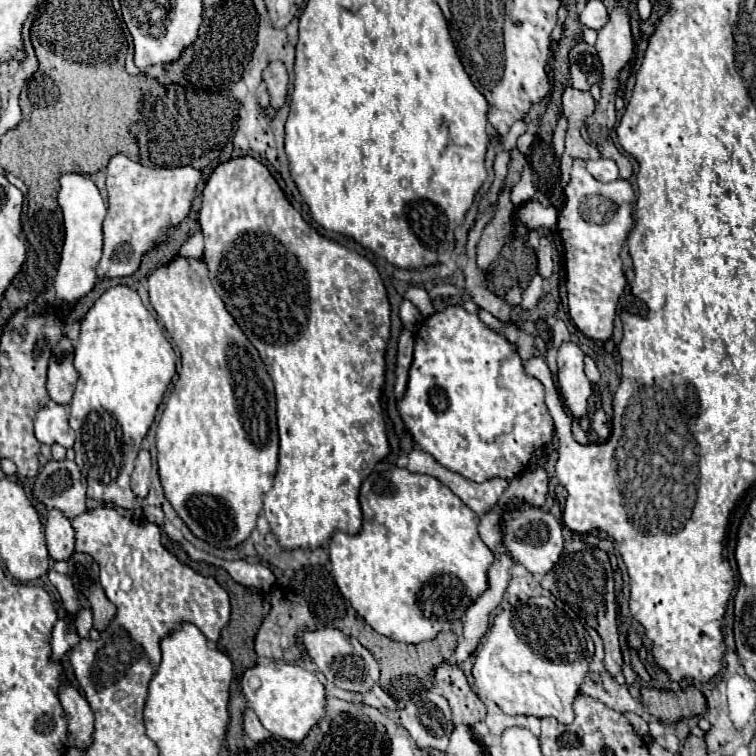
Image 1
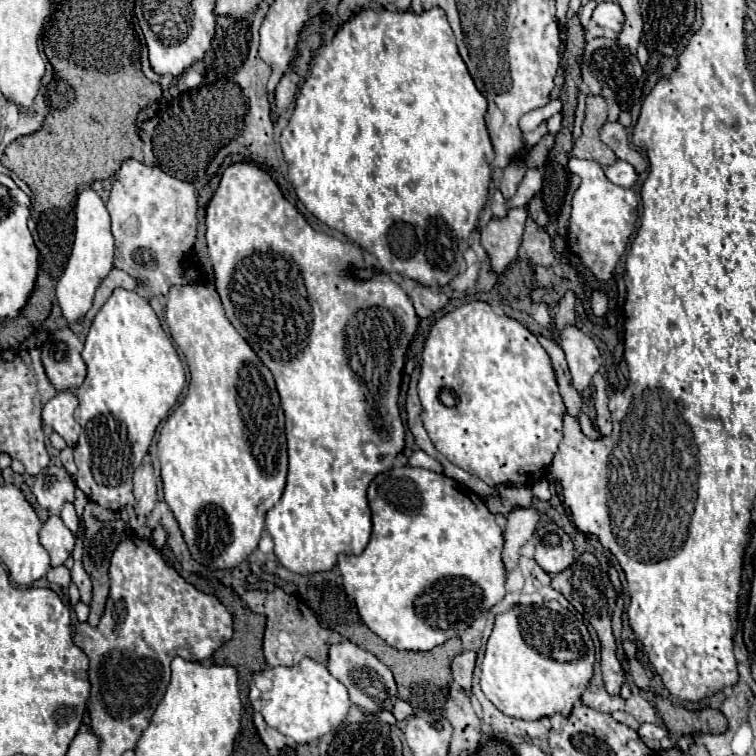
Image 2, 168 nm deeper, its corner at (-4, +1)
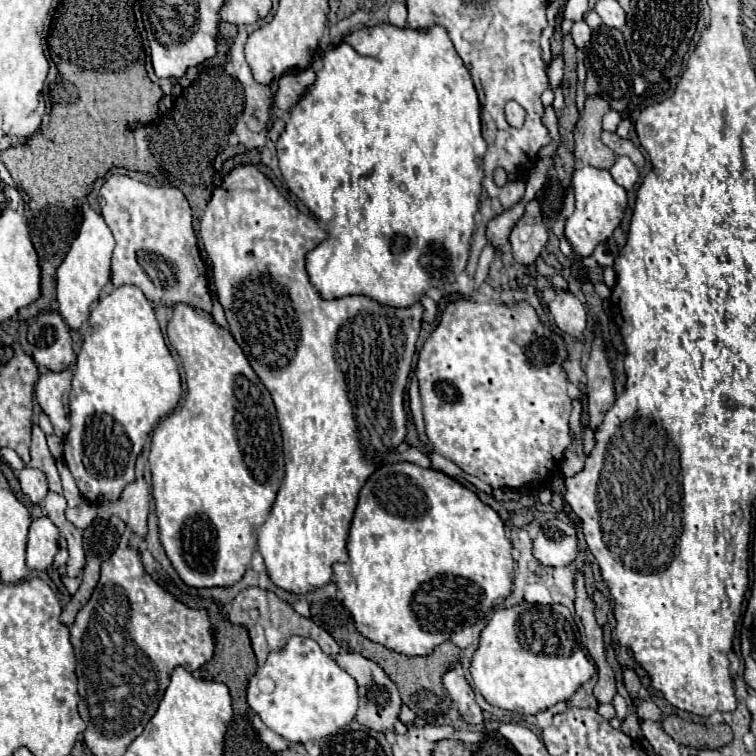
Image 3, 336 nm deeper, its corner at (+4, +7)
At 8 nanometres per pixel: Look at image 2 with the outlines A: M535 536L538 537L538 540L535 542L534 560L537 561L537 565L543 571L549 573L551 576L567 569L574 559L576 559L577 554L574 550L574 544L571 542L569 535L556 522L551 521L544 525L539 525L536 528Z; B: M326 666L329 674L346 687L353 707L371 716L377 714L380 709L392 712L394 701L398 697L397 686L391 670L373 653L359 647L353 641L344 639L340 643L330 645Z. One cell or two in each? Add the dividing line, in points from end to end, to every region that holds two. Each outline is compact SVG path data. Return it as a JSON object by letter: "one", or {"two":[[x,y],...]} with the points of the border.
{"A":"one","B":"one"}

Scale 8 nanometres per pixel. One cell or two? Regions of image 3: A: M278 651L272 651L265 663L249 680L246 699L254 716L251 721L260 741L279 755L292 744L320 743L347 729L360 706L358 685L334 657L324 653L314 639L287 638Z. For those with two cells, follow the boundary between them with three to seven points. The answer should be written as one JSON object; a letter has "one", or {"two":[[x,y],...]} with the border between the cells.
{"A":{"two":[[254,714],[273,730],[291,744]]}}

